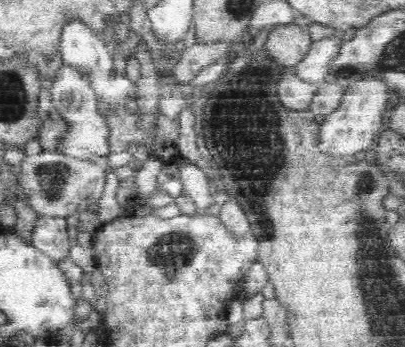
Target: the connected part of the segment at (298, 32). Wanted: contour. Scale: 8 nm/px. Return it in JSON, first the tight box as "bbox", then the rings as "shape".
{"bbox":[265,23,313,67],"shape":[[[289,23],[272,27],[265,45],[279,65],[296,67],[305,59],[313,41],[306,27]]]}

